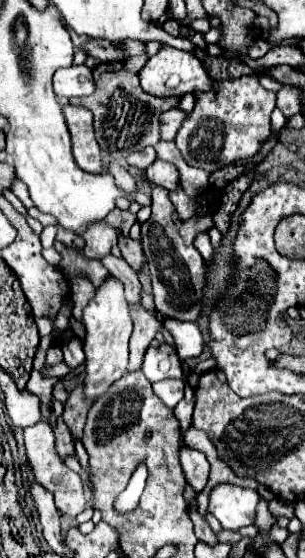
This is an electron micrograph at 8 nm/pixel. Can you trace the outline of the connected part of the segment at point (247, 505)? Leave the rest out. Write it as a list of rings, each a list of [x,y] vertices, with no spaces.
[[[219,483],[211,489],[207,511],[219,519],[223,529],[237,531],[253,523],[257,501],[259,495],[253,489],[233,483]]]

